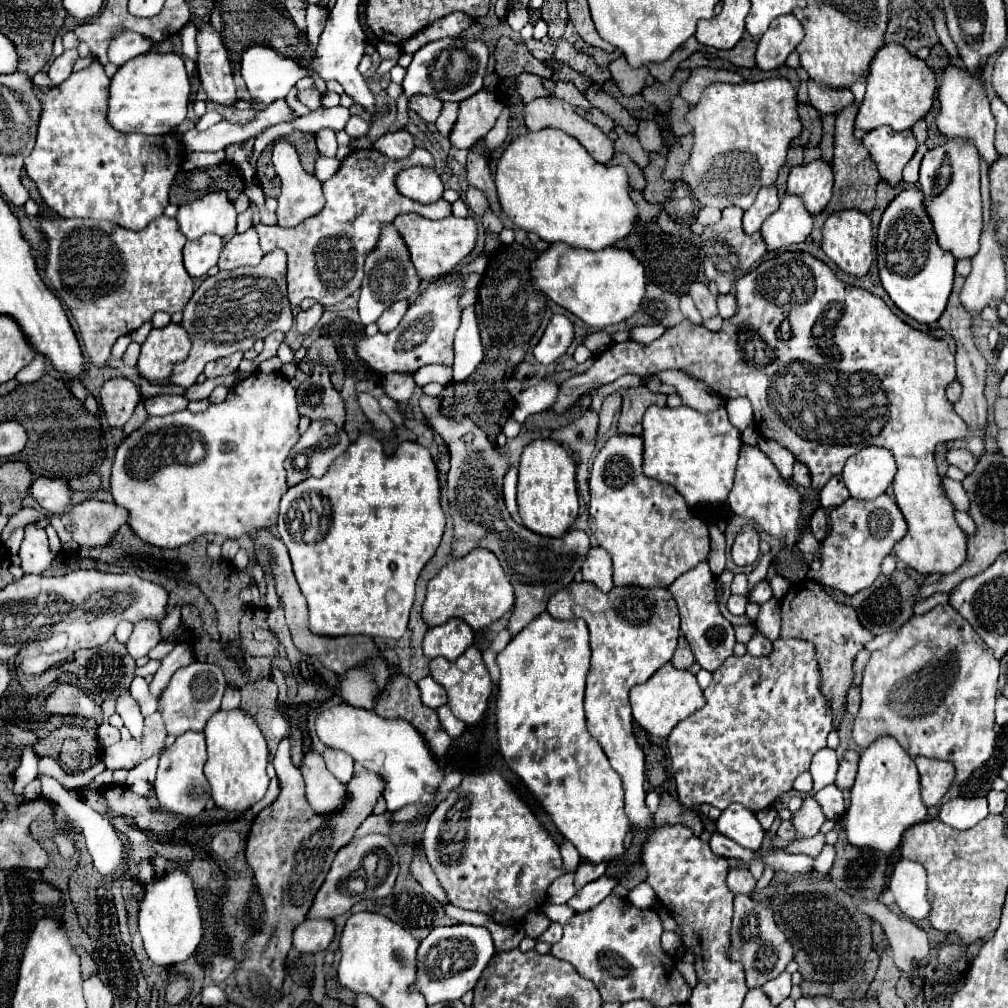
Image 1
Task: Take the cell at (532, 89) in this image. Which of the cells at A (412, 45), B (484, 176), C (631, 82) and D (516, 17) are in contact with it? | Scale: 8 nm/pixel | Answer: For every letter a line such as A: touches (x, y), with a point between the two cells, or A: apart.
A: apart
B: apart
C: apart
D: apart

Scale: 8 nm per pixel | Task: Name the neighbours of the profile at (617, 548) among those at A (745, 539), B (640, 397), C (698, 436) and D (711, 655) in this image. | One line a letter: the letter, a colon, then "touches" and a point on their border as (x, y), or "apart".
A: apart
B: touches (628, 434)
C: touches (661, 480)
D: touches (686, 572)

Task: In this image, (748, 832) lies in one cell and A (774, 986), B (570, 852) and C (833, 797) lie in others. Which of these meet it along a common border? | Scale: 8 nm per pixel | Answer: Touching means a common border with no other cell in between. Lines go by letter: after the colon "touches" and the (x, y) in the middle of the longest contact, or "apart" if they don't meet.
A: apart
B: apart
C: apart

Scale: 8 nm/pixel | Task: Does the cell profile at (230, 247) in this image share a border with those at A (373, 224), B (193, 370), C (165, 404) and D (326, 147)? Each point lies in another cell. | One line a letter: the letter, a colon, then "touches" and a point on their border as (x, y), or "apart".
A: touches (258, 238)
B: touches (244, 265)
C: apart
D: apart

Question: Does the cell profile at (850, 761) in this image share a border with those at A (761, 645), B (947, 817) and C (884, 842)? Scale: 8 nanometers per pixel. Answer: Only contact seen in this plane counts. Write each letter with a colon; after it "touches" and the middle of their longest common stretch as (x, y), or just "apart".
A: apart
B: apart
C: touches (857, 771)

